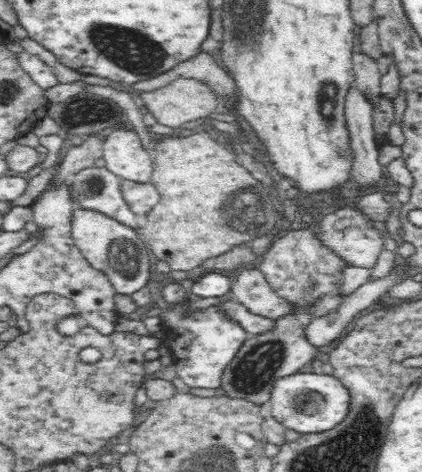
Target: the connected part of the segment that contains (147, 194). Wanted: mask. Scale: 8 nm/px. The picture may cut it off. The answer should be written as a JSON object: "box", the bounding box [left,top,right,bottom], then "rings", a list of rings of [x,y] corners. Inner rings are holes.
{"box":[121,179,160,220],"rings":[[[121,179],[122,198],[126,205],[139,220],[146,215],[159,202],[160,195],[152,183],[133,183],[131,180]]]}

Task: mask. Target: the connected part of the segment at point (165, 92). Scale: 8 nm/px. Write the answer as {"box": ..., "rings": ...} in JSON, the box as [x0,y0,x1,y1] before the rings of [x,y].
{"box":[141,79,217,128],"rings":[[[176,79],[141,96],[159,124],[178,128],[186,122],[207,120],[217,105],[215,92],[196,79]]]}

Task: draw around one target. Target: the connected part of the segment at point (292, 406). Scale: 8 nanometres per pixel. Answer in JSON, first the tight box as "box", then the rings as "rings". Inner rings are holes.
{"box":[270,374,351,433],"rings":[[[290,374],[278,378],[272,386],[270,404],[271,416],[287,429],[308,433],[332,430],[346,418],[351,407],[349,391],[334,376],[326,374]]]}

